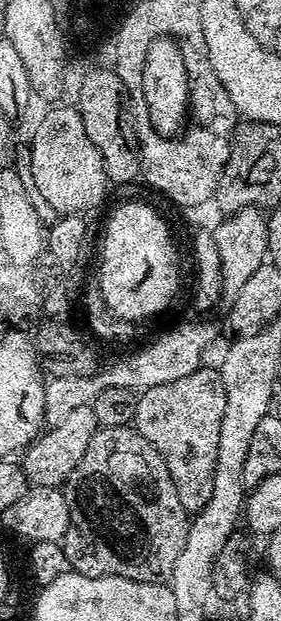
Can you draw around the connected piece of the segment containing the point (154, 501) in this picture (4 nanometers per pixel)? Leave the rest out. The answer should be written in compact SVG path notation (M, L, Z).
M135 426L100 427L97 429L90 441L90 446L86 448L86 454L82 456L82 461L78 461L78 469L74 469L74 473L70 473L66 484L66 494L70 505L72 525L63 537L62 546L66 553L66 561L70 561L72 570L80 575L95 579L113 575L139 583L164 583L171 580L174 565L178 565L178 556L182 553L182 548L186 546L190 516L186 509L182 509L182 501L178 501L178 489L174 489L174 481L170 477L170 469L166 469L166 461L162 461L158 449L154 449L154 445L150 445L150 441L146 441L146 437L142 437L136 431Z

